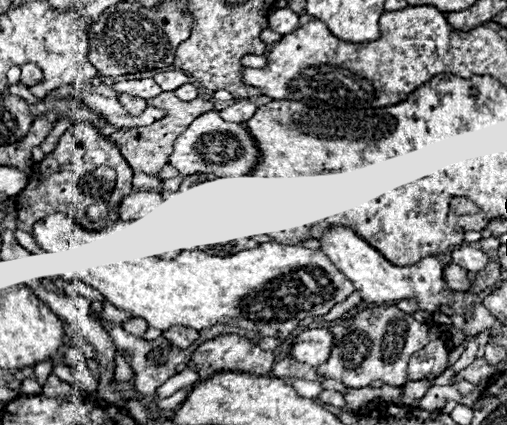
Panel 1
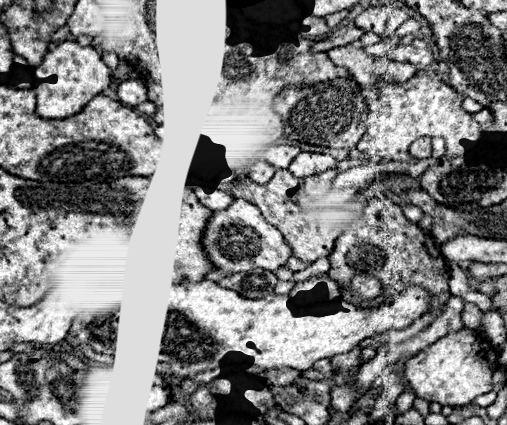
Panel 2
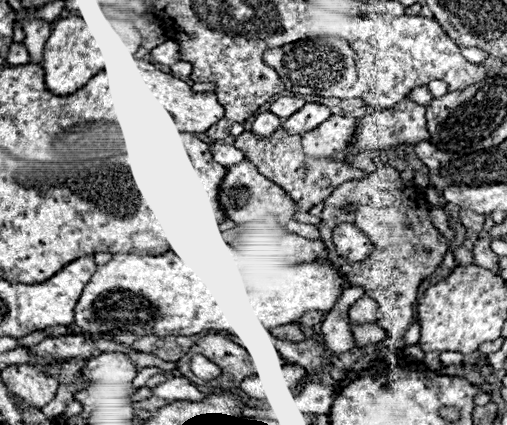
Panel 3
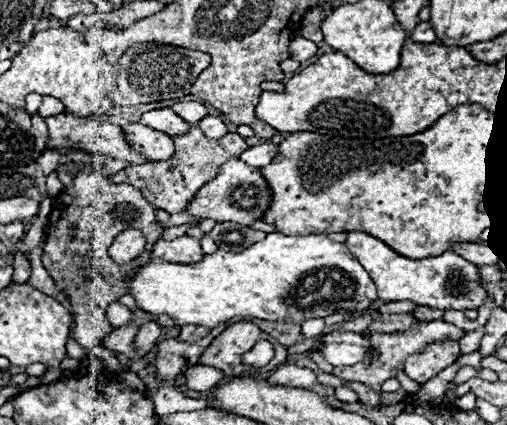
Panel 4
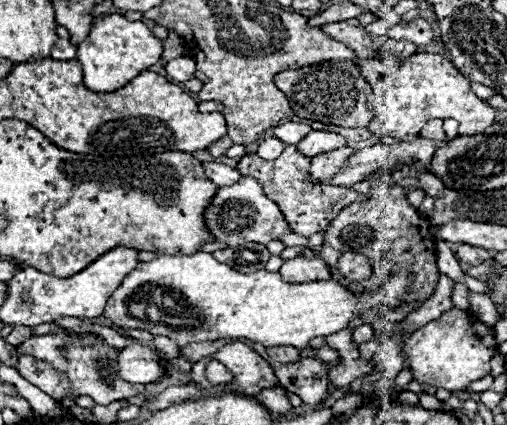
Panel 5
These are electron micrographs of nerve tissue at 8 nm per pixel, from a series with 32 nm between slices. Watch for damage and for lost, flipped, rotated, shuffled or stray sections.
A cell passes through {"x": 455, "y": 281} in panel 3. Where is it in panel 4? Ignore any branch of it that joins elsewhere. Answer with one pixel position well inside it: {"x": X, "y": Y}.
{"x": 26, "y": 327}

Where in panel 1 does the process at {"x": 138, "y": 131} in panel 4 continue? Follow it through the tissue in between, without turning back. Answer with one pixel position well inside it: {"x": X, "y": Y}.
{"x": 133, "y": 106}

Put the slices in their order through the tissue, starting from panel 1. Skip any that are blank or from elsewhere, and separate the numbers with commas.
1, 2, 5, 4, 3

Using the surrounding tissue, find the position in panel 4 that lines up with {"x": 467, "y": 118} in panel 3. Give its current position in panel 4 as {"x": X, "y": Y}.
{"x": 4, "y": 131}

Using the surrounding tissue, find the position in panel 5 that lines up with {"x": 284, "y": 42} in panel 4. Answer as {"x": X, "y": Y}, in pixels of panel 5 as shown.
{"x": 199, "y": 62}

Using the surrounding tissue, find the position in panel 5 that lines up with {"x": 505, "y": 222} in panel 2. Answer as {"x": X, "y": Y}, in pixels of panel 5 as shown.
{"x": 504, "y": 206}

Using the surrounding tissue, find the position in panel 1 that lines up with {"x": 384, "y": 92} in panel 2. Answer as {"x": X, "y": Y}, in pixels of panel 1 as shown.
{"x": 77, "y": 17}

